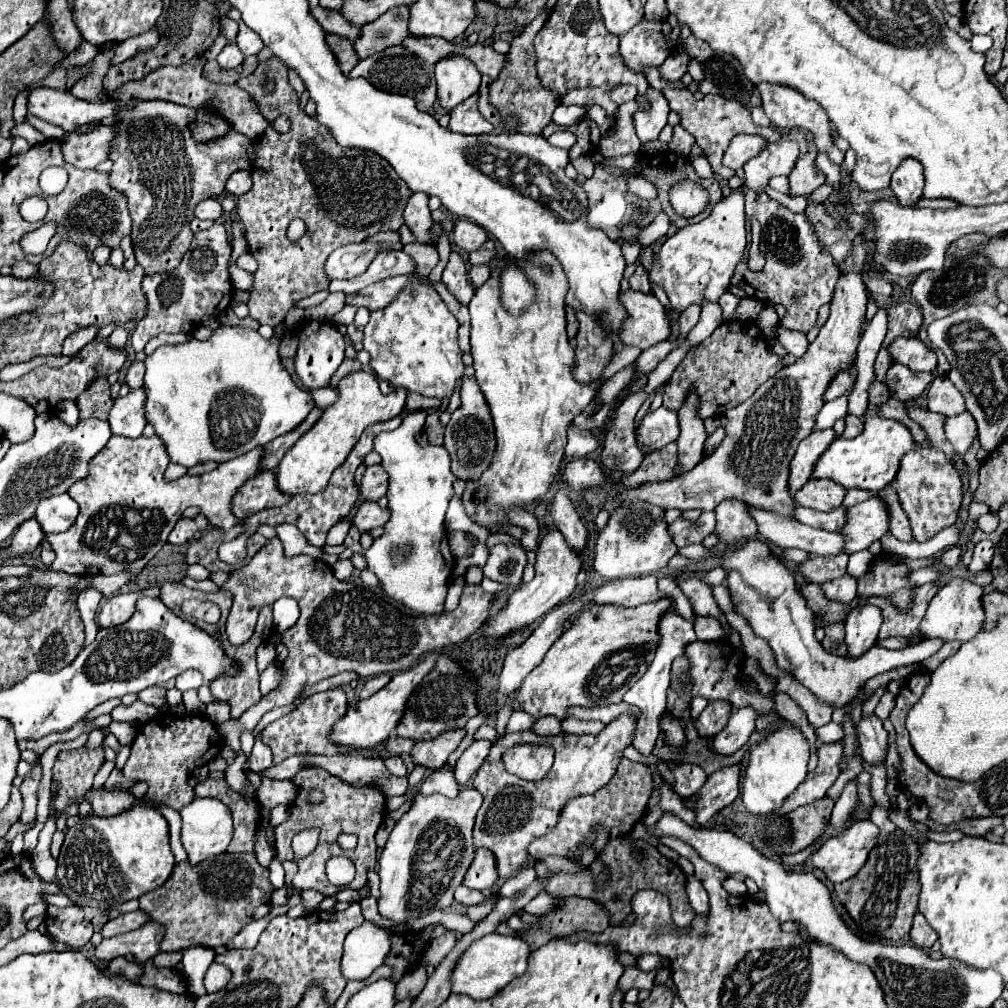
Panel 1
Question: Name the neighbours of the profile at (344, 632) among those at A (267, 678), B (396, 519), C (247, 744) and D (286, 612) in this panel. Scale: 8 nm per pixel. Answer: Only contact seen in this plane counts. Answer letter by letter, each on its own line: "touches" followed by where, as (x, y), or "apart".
A: touches (279, 681)
B: touches (405, 607)
C: touches (242, 749)
D: touches (298, 608)

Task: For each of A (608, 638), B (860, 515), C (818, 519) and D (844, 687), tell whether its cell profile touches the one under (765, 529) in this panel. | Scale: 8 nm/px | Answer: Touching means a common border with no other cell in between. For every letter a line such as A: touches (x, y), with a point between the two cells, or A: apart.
A: apart
B: touches (845, 541)
C: touches (816, 527)
D: touches (762, 539)

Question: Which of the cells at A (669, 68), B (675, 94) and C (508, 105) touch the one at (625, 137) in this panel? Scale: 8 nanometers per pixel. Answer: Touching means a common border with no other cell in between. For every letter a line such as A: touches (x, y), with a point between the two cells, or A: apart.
A: apart
B: apart
C: apart

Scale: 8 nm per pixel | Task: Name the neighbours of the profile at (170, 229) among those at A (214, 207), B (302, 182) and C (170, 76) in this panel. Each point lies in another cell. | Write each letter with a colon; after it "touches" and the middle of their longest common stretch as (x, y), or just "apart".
A: touches (200, 202)
B: touches (255, 153)
C: touches (171, 101)

